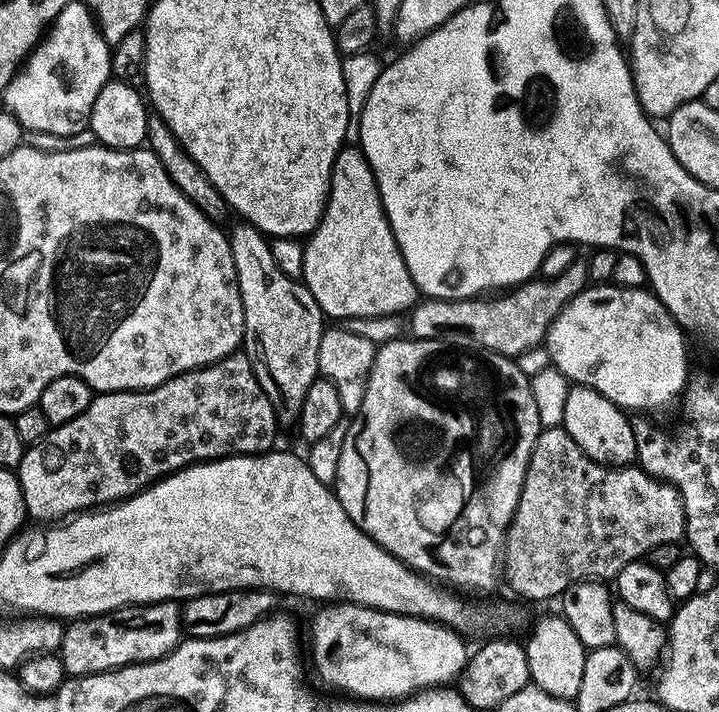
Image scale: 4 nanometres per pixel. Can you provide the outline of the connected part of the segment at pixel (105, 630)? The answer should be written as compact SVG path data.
M163 600L157 604L129 604L113 612L103 612L100 616L85 616L82 620L73 620L64 629L64 641L58 649L60 661L69 677L93 676L99 672L113 672L127 664L145 664L151 660L161 660L179 645L182 639L180 623L181 605L174 600Z

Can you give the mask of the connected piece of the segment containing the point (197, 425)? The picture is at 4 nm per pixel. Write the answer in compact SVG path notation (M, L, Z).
M237 350L232 355L222 358L213 364L207 364L205 368L196 368L192 372L184 372L180 376L162 382L162 386L154 386L146 390L137 392L101 392L93 395L90 406L78 414L78 418L70 418L70 422L49 427L47 434L36 444L25 447L24 457L18 469L18 479L22 498L24 499L24 511L29 517L32 516L36 522L60 522L65 518L71 518L81 512L95 510L101 506L111 506L119 504L122 500L127 500L129 496L137 496L143 492L149 484L163 480L165 476L170 476L174 472L180 472L192 464L207 464L209 460L224 460L227 456L258 456L273 447L276 440L276 428L278 421L276 411L266 398L262 386L258 386L258 378L254 374L254 366L250 362L248 353Z

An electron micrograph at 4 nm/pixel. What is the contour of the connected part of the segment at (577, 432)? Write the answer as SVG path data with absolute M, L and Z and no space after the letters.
M569 387L565 396L564 421L562 427L582 446L582 450L594 462L610 468L623 468L637 459L636 429L628 421L629 413L619 408L610 398L598 394L592 388Z

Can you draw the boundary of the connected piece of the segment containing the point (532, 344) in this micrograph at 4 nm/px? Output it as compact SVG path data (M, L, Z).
M577 262L571 264L561 276L533 278L515 290L508 290L491 298L424 298L411 309L410 332L417 340L435 340L441 345L453 344L456 348L485 348L496 356L517 358L545 343L550 326L558 318L560 311L589 284L587 263Z

